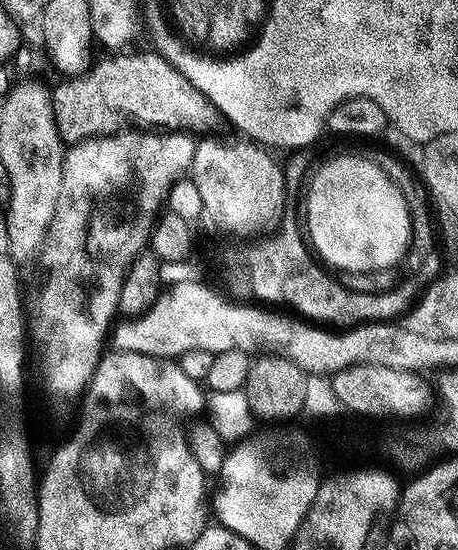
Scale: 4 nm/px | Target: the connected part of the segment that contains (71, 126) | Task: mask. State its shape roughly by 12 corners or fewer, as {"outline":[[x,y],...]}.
{"outline":[[155,52],[50,89],[59,139],[215,134],[222,114]]}

